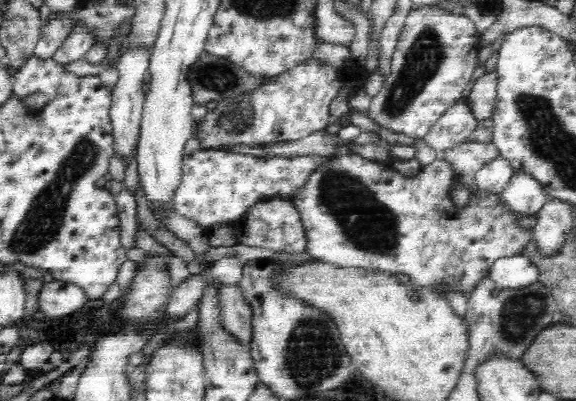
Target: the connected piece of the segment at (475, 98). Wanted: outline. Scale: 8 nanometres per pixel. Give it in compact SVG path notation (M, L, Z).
M496 71L486 73L474 83L470 95L466 98L470 114L481 125L492 118L497 95Z

